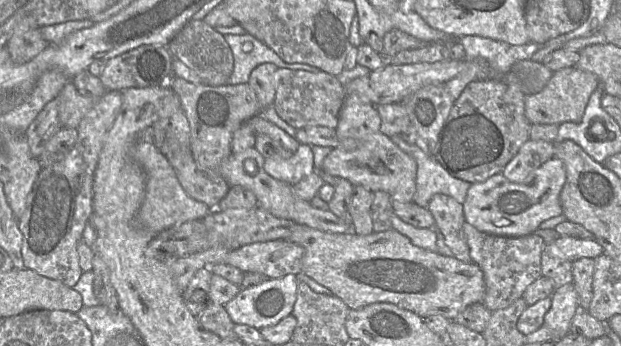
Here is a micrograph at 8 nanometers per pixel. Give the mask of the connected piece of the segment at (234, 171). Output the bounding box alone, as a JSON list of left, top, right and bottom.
[219,148,351,234]

